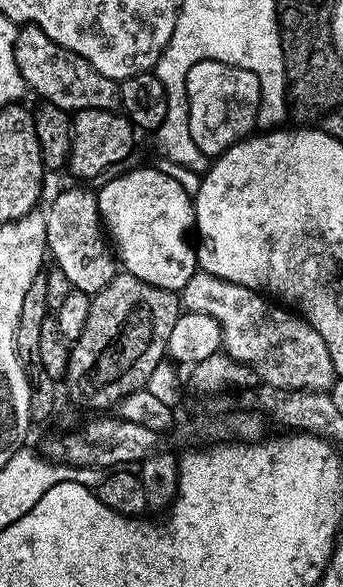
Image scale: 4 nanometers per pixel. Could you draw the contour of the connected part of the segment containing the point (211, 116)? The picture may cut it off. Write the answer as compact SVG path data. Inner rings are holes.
M212 60L200 61L196 65L192 65L192 69L188 69L188 77L186 78L186 97L190 100L188 105L188 129L192 133L192 141L196 141L196 149L200 149L203 155L207 157L217 157L234 143L238 143L241 139L247 138L255 130L254 122L260 119L258 106L260 105L260 81L256 77L256 73L248 73L248 69L240 69L236 65L228 65L227 63L214 63Z

